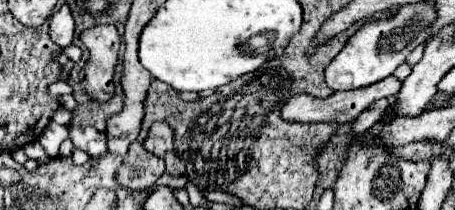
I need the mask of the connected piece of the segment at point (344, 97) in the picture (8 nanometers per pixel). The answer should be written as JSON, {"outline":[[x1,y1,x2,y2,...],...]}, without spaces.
{"outline":[[395,75,393,77,385,77,385,81,377,81,377,85,369,85,365,89,355,89,355,91,337,91,333,95,329,95,327,99,317,99,309,93,297,93,293,95,281,109,281,117,285,121,313,121,313,123,351,123,355,121,373,101,381,99,381,97,393,97,399,89,401,89,403,81,399,81]]}

